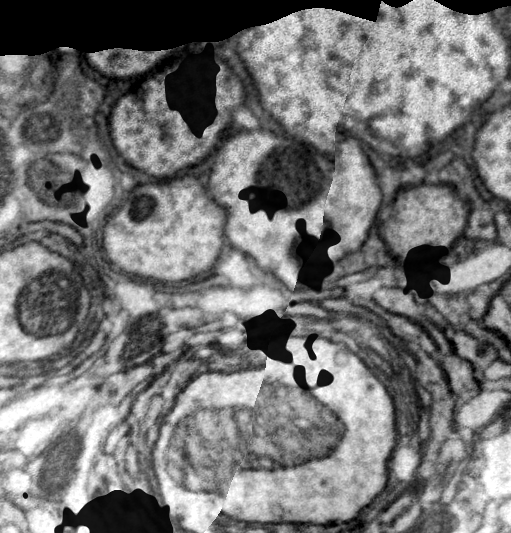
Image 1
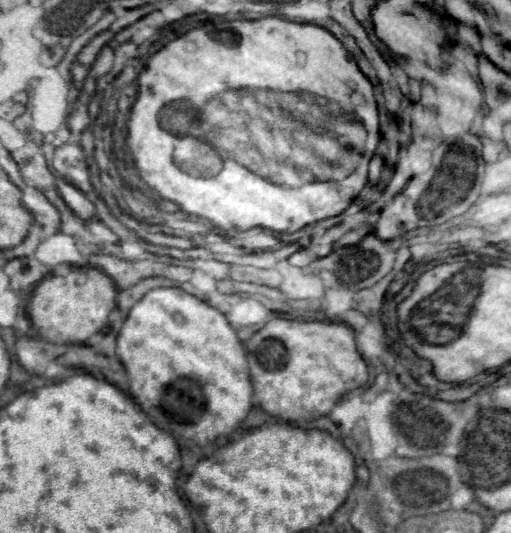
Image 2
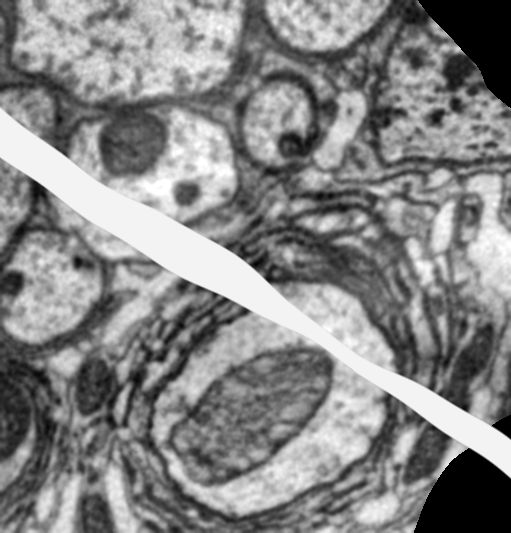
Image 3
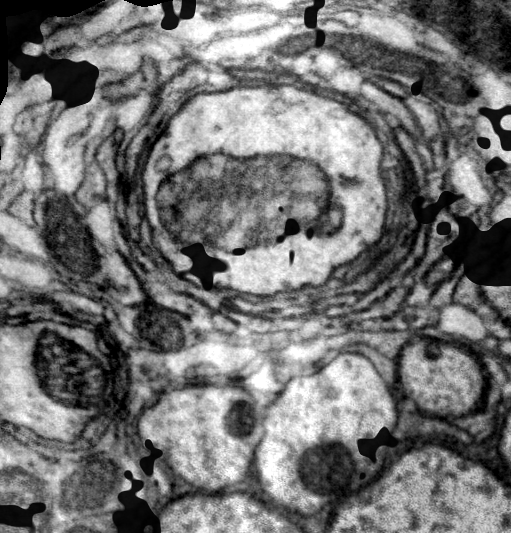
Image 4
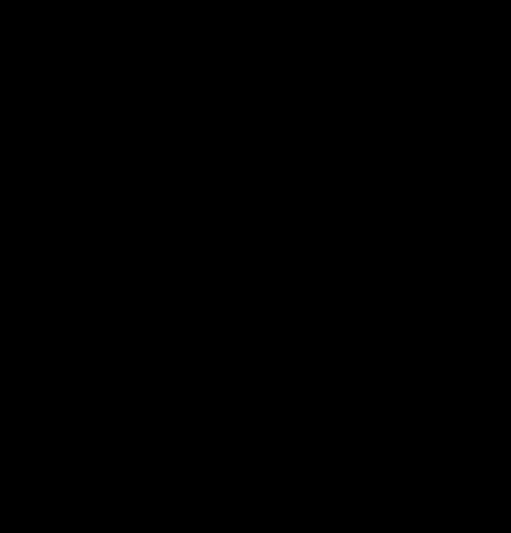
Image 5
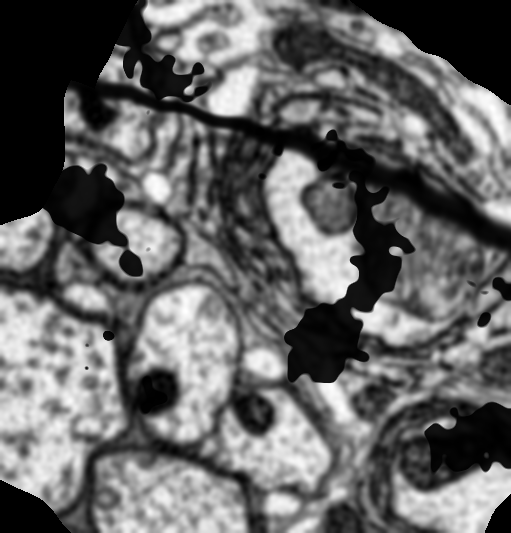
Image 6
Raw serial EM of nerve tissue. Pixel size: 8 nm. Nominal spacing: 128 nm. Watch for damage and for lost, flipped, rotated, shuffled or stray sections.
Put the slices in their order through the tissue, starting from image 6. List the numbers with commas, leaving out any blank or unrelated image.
6, 2, 4, 3, 1

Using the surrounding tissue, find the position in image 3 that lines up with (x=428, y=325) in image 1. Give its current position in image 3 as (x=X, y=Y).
(x=338, y=203)

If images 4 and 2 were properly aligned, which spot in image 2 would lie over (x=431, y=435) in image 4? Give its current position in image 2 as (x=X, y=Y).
(x=83, y=366)

